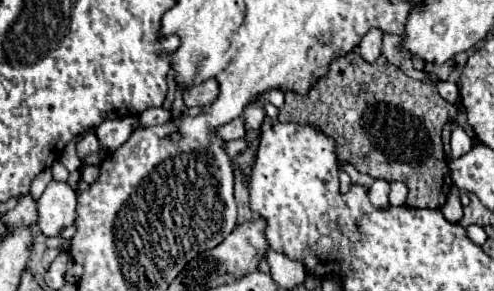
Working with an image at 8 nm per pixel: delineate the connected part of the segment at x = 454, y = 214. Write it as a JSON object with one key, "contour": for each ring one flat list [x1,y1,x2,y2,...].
{"contour":[[455,187,447,197,447,203,441,207,441,213,449,223,459,223,463,217,463,207,461,207,460,191]]}

